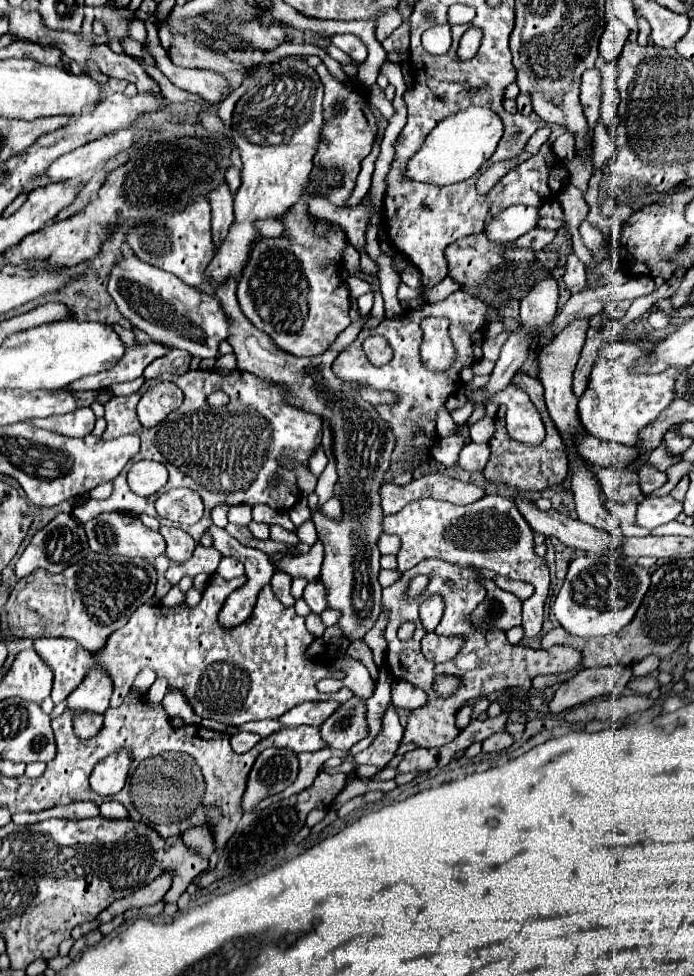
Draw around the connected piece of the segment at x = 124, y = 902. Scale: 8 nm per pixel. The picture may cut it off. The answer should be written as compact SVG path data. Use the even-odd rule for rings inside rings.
M163 873L161 877L157 877L153 883L141 887L139 891L131 893L129 897L123 897L119 901L115 901L113 905L109 905L105 911L99 913L97 921L99 923L107 923L111 921L113 917L125 913L127 909L133 909L133 907L147 907L147 905L155 905L163 899L163 895L167 893L167 889L171 887L171 875L169 873Z

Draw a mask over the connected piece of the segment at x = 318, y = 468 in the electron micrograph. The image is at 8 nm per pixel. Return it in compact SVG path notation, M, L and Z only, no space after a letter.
M319 447L319 453L313 453L313 457L311 457L311 461L309 461L309 469L313 471L315 477L321 477L325 465L327 465L327 457L325 457L325 453L323 453L323 447Z

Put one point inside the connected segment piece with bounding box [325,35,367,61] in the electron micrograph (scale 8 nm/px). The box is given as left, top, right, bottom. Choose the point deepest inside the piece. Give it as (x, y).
(350, 44)

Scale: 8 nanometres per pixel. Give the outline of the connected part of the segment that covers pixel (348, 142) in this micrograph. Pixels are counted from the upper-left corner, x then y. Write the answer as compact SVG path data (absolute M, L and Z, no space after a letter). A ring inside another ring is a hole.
M325 65L315 67L315 71L319 73L323 85L325 85L325 101L323 101L323 109L325 109L325 117L327 117L327 125L323 127L323 141L317 147L315 153L315 165L339 165L339 169L343 169L345 179L343 185L339 189L331 189L331 193L327 193L327 199L331 203L345 203L353 189L355 189L355 179L361 171L361 161L371 153L371 143L375 137L375 129L377 129L377 119L373 117L373 113L369 111L365 97L361 93L357 93L353 87L347 87L345 83L337 81Z

